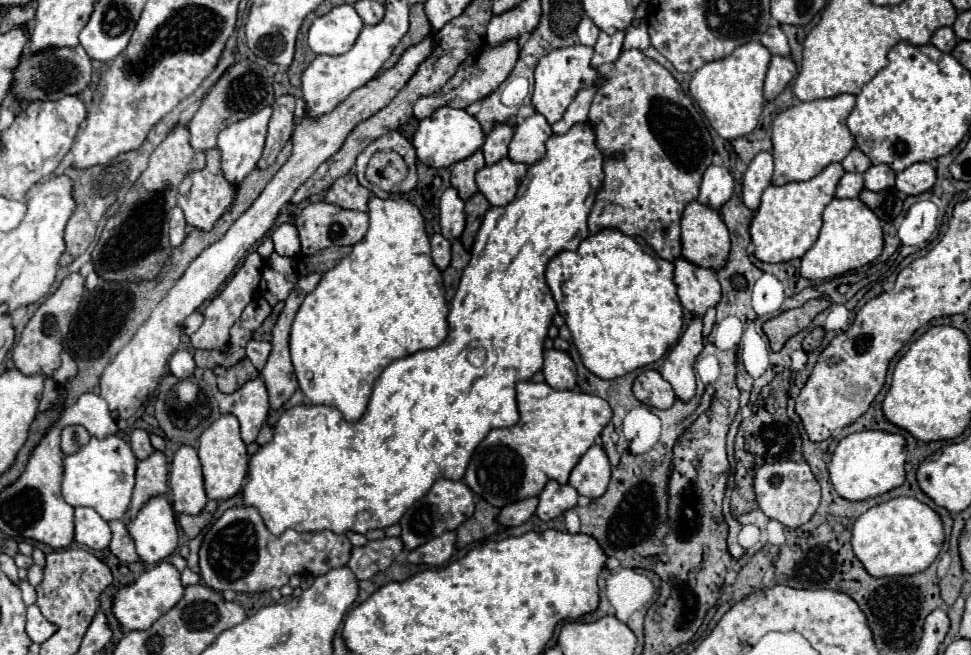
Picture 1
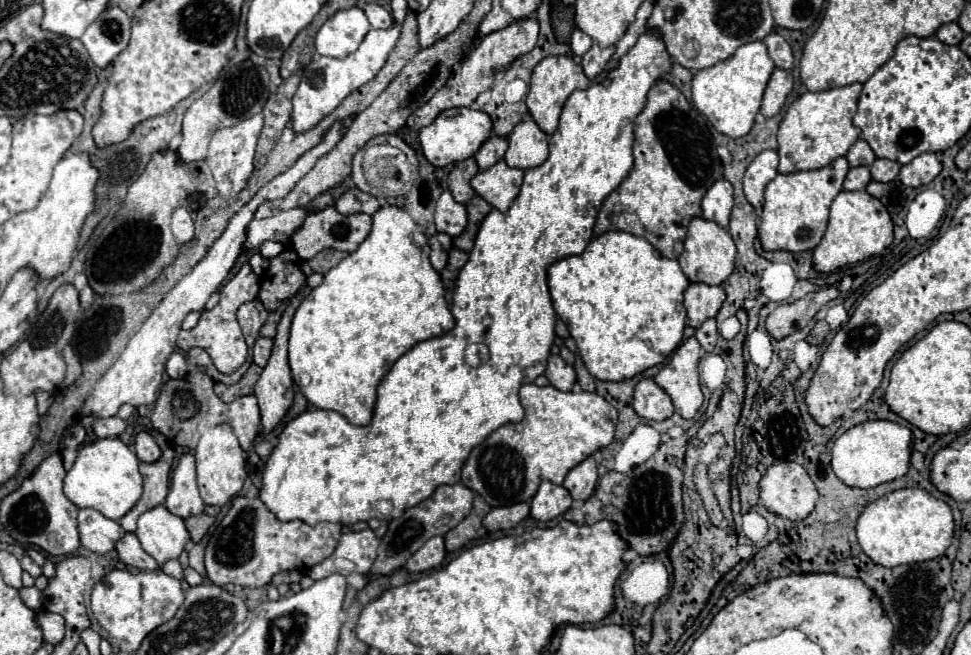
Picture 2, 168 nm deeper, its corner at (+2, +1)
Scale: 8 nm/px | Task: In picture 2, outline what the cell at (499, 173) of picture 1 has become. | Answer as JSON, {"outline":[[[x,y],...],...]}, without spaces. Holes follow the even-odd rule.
{"outline":[[[504,160],[496,162],[492,168],[478,172],[470,184],[490,206],[506,212],[520,192],[524,170],[506,166]]]}

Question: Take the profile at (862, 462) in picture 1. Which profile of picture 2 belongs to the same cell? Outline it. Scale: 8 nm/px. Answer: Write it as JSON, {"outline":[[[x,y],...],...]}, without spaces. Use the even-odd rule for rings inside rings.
{"outline":[[[870,420],[846,430],[832,446],[832,470],[850,488],[876,488],[884,482],[902,478],[910,466],[912,432],[906,426]]]}

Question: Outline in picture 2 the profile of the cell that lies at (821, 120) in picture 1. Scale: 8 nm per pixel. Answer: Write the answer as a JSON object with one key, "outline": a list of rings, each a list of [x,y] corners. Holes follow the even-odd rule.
{"outline":[[[850,84],[824,92],[806,92],[796,98],[778,126],[778,172],[792,174],[800,170],[818,170],[840,156],[860,138],[860,130],[852,124],[862,84]]]}

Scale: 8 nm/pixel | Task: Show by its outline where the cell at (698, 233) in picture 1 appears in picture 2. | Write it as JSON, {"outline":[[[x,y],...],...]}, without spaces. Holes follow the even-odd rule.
{"outline":[[[696,216],[690,220],[688,234],[684,240],[684,250],[678,258],[682,272],[688,276],[690,282],[722,284],[734,270],[734,256],[736,256],[736,246],[728,230],[720,228],[716,222],[710,222],[702,216]]]}

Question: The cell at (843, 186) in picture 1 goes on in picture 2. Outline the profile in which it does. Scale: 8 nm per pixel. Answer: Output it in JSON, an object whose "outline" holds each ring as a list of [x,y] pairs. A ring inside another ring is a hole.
{"outline":[[[858,166],[858,168],[850,168],[848,176],[844,180],[844,190],[864,190],[870,182],[870,170],[866,166]]]}

